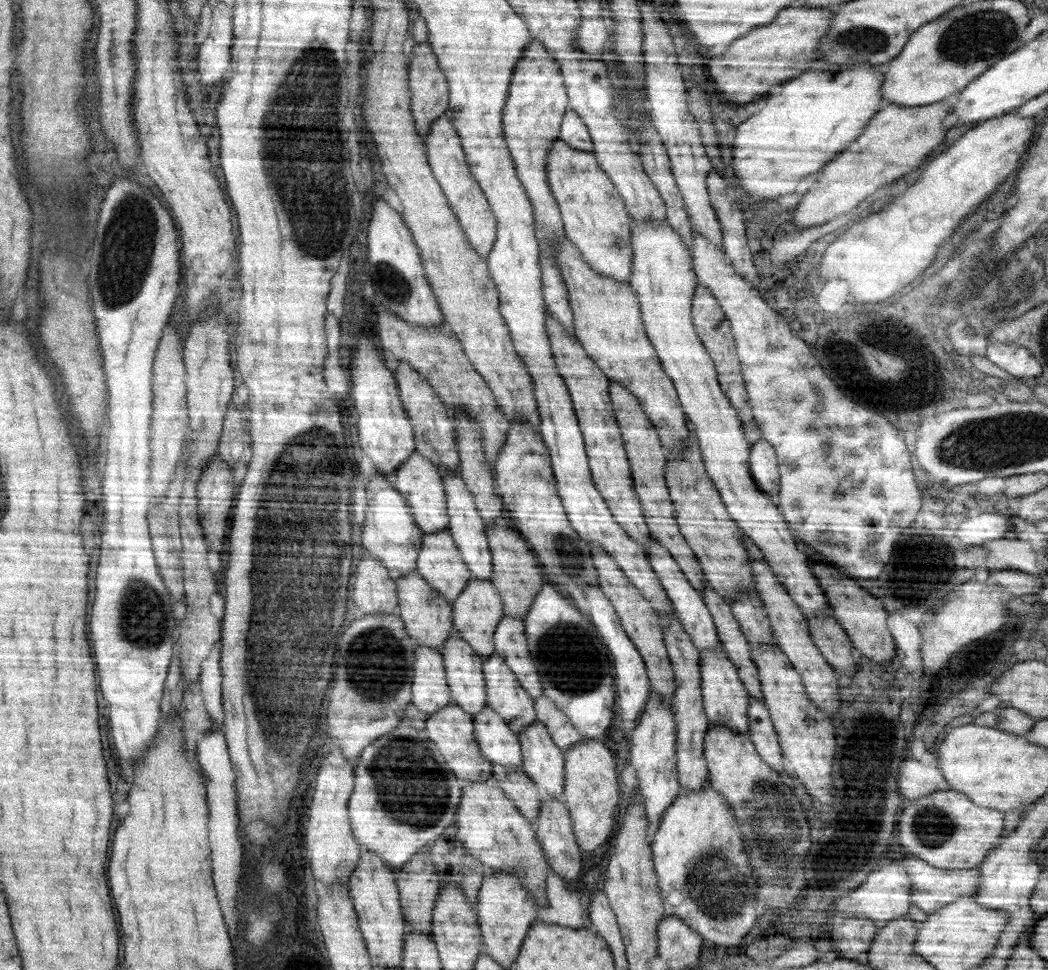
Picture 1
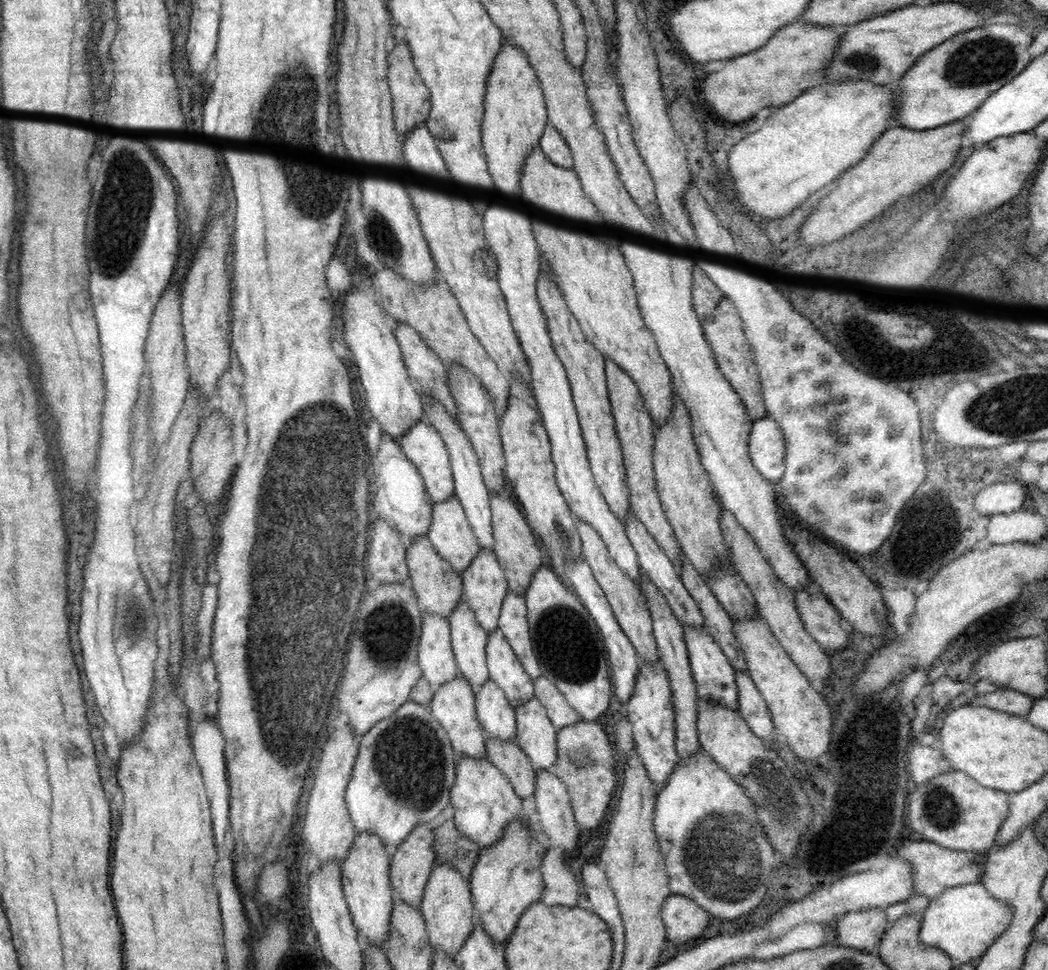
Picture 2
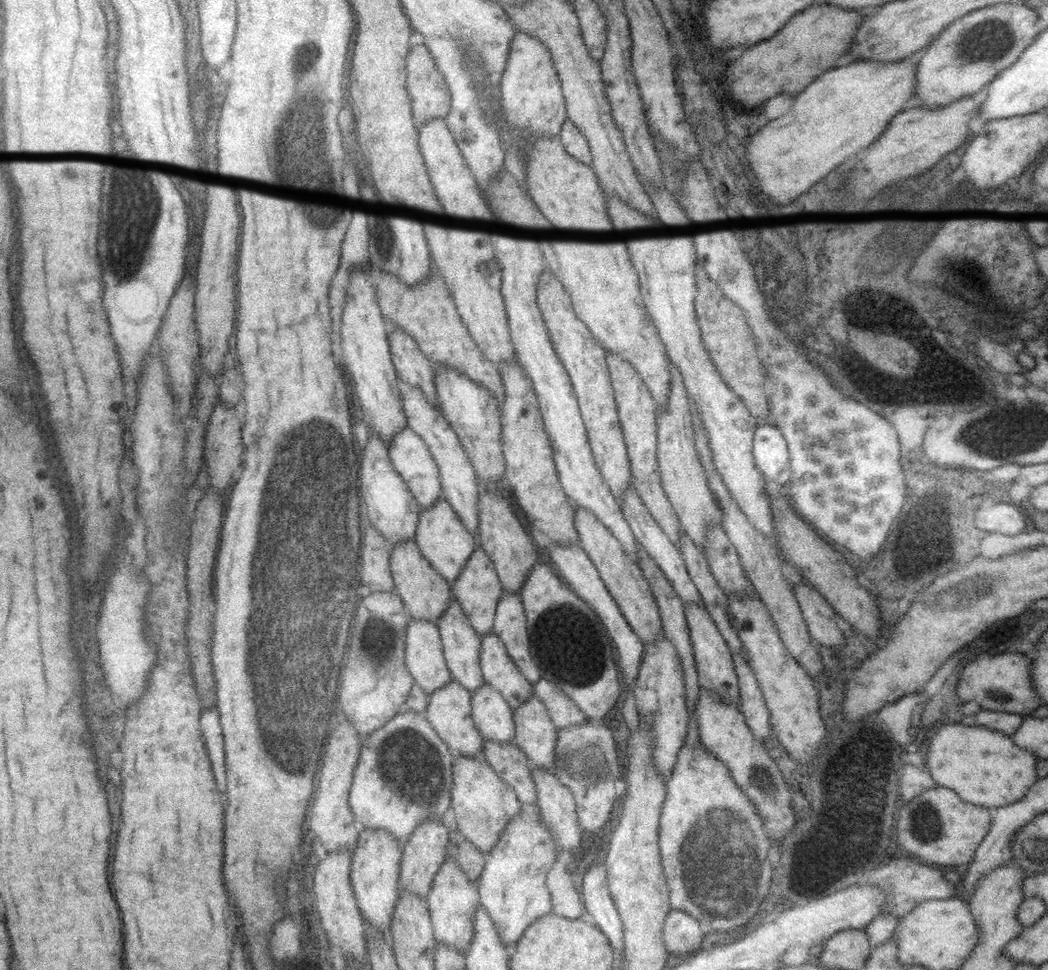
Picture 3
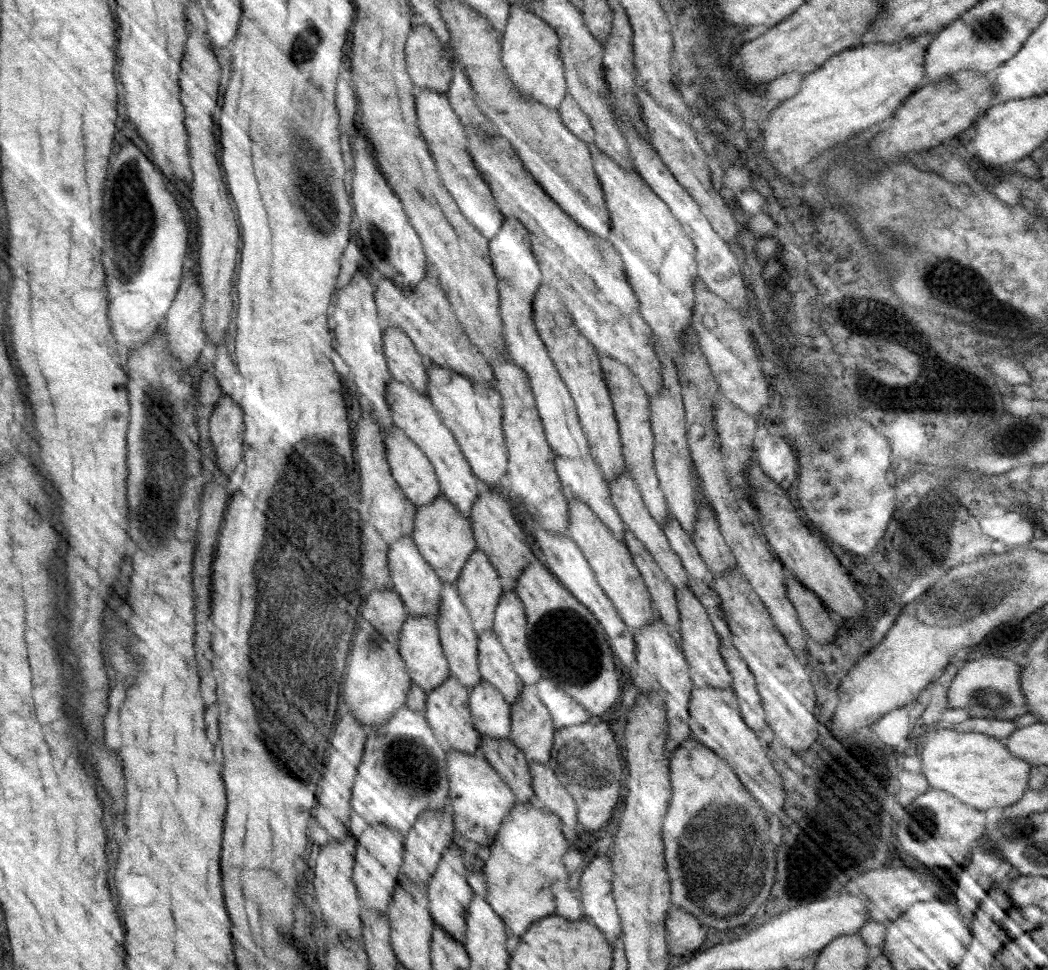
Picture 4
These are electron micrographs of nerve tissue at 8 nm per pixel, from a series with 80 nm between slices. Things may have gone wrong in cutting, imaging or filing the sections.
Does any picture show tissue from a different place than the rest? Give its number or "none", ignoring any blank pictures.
none

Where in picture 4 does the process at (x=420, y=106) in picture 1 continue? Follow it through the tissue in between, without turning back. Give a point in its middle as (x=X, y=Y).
(x=429, y=64)

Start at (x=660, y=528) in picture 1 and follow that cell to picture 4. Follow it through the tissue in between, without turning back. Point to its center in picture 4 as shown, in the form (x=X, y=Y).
(x=630, y=402)

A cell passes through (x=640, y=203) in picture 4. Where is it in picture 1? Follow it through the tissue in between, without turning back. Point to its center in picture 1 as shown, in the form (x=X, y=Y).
(x=662, y=276)

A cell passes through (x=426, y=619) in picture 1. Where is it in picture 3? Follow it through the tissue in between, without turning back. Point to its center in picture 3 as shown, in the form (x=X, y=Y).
(x=425, y=595)

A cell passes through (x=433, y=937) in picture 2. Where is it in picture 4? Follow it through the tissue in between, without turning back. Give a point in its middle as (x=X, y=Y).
(x=449, y=897)

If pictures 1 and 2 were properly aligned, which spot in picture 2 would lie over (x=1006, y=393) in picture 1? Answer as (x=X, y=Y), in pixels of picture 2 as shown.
(x=1027, y=356)

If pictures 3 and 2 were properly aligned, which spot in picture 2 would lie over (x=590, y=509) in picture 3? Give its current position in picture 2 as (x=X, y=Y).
(x=586, y=507)

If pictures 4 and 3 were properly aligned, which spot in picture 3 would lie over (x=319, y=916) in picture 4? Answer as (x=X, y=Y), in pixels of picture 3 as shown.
(x=319, y=915)

